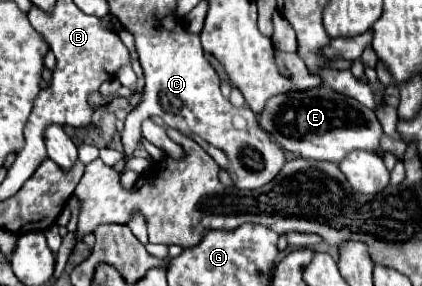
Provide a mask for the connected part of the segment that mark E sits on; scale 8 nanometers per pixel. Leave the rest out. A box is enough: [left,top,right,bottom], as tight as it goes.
[260,86,384,164]

